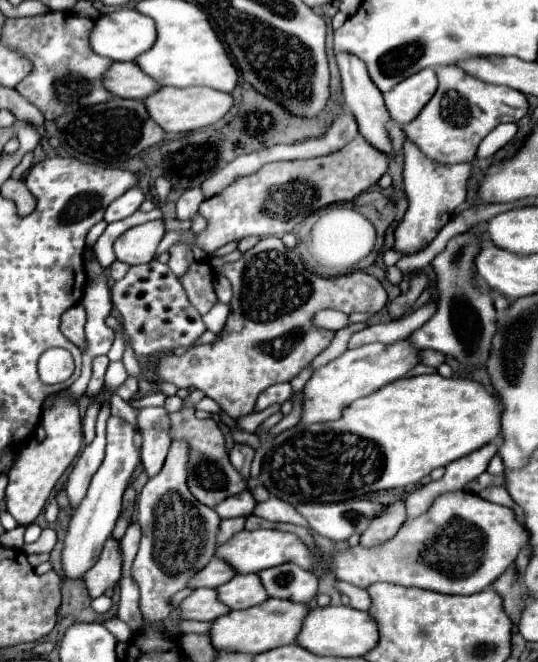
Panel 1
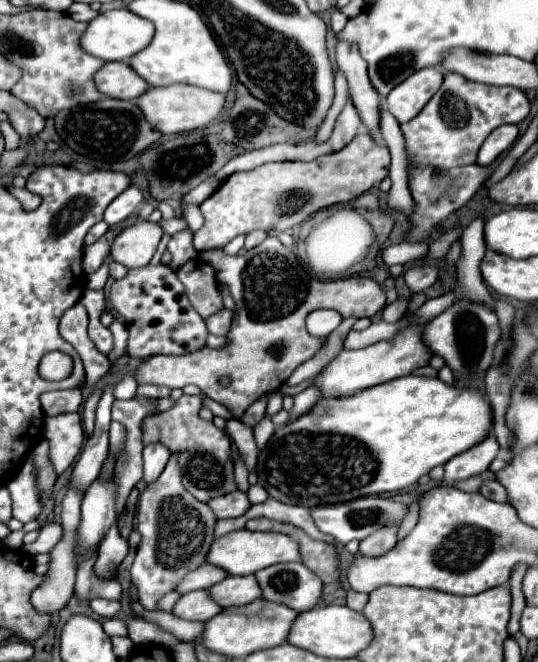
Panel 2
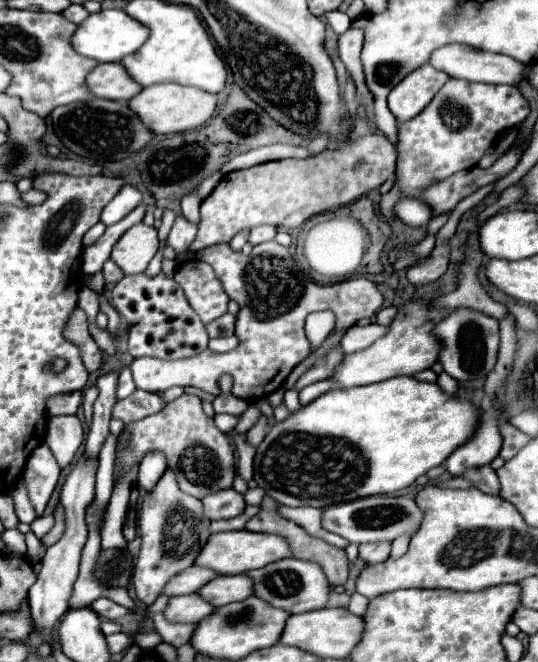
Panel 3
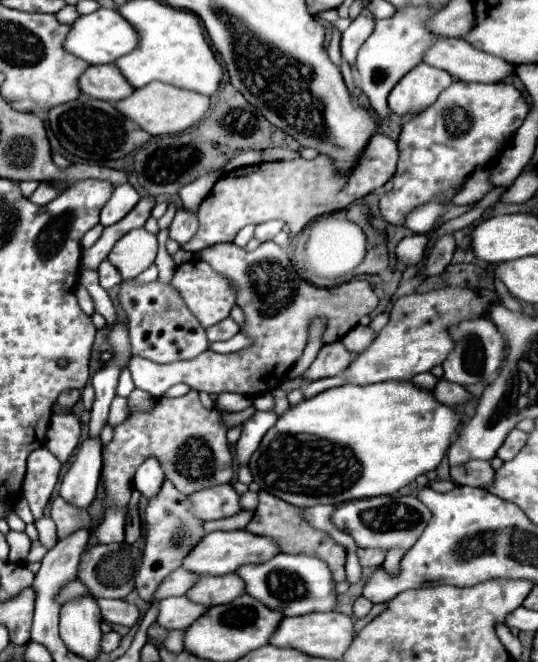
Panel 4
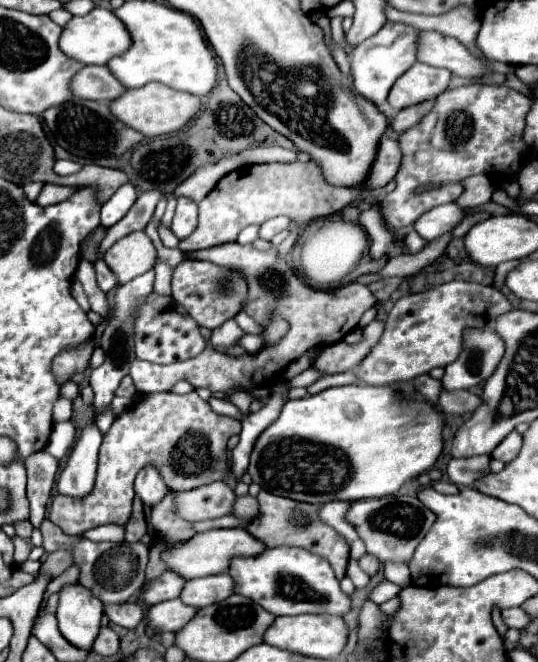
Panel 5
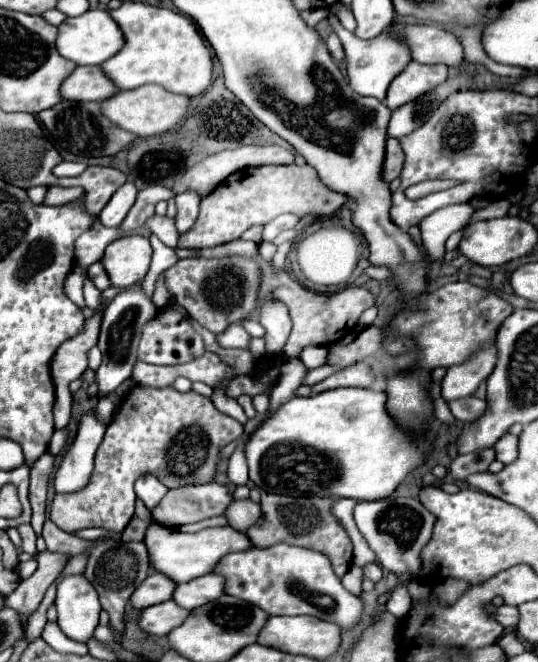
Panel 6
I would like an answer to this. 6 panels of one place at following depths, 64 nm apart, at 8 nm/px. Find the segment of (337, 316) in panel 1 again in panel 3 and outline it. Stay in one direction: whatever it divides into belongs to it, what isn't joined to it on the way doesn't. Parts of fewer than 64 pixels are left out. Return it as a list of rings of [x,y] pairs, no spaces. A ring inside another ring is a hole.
[[[324,310],[324,312],[314,312],[306,318],[306,336],[312,342],[314,350],[324,342],[324,338],[334,330],[334,314]]]

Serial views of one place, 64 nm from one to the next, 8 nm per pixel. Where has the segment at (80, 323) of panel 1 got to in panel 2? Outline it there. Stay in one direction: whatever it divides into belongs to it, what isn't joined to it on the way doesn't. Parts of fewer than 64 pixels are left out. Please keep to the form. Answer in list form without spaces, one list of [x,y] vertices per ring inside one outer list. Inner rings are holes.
[[[80,302],[76,306],[72,306],[70,310],[66,310],[64,316],[60,318],[60,336],[64,340],[68,340],[76,348],[76,352],[80,354],[84,368],[86,368],[88,386],[94,388],[98,384],[98,380],[110,368],[96,368],[96,348],[94,348],[92,340],[86,336],[88,334],[86,326],[88,326],[88,314]]]

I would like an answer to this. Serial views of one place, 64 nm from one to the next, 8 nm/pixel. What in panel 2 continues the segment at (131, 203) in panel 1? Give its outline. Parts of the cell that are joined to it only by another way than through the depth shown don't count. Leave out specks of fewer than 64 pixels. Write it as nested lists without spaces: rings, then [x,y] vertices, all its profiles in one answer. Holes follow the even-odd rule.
[[[130,186],[128,190],[124,190],[120,196],[116,196],[112,200],[112,204],[106,208],[104,212],[104,222],[106,224],[118,224],[122,220],[126,220],[130,214],[134,214],[138,210],[138,206],[142,204],[142,192],[136,186]]]

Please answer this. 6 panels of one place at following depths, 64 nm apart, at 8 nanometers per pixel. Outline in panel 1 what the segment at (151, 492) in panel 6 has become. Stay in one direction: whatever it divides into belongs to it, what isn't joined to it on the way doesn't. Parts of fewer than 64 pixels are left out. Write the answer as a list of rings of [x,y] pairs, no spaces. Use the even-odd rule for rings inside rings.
[[[164,406],[138,408],[138,430],[142,434],[142,464],[148,476],[156,476],[166,460],[170,448],[168,410]]]

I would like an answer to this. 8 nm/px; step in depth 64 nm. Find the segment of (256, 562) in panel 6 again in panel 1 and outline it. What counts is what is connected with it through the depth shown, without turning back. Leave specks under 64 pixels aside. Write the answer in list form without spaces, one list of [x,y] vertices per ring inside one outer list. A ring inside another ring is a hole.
[[[280,564],[274,568],[266,568],[258,576],[270,598],[290,598],[292,602],[308,604],[318,590],[318,578],[296,564]]]

